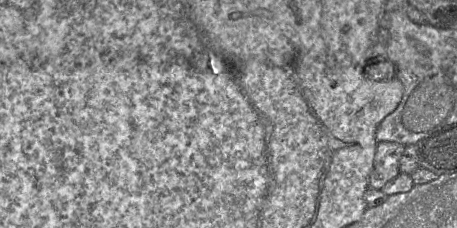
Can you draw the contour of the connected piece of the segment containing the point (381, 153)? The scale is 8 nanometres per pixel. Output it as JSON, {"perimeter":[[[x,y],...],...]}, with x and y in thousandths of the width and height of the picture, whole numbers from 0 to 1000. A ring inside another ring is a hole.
{"perimeter":[[[827,623],[816,746],[807,772],[807,820],[832,833],[847,798],[875,763],[873,706],[884,636],[867,623]]]}

